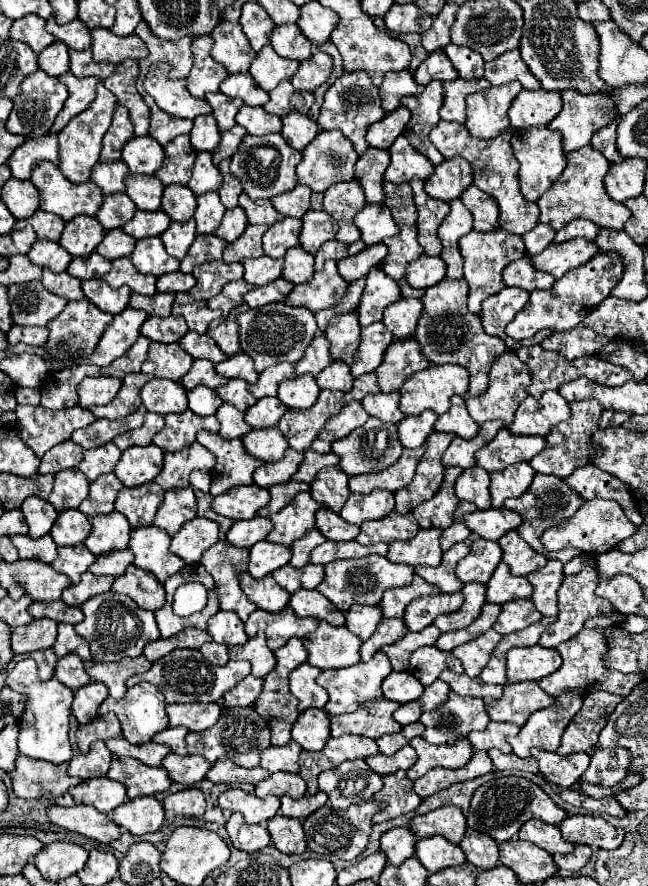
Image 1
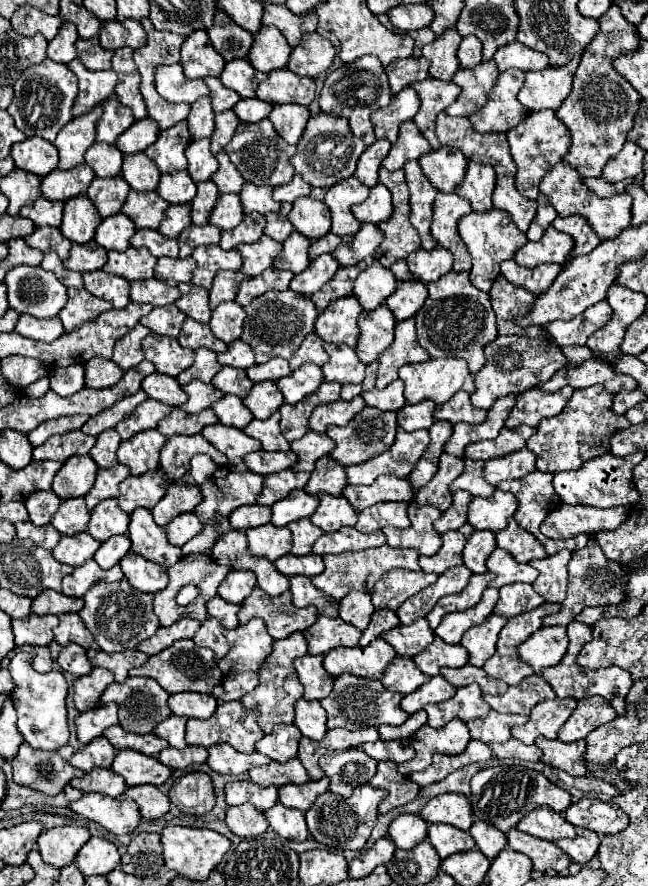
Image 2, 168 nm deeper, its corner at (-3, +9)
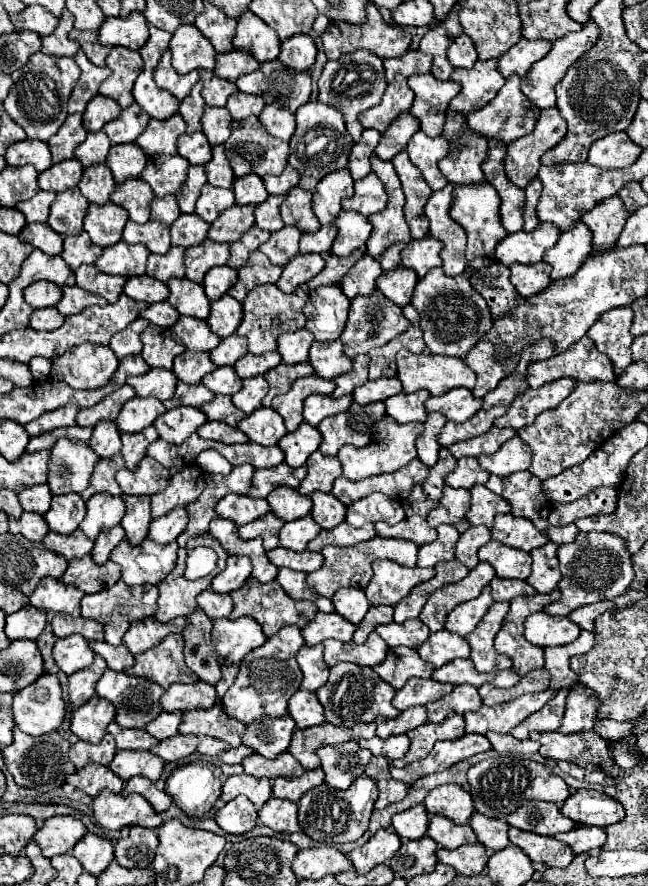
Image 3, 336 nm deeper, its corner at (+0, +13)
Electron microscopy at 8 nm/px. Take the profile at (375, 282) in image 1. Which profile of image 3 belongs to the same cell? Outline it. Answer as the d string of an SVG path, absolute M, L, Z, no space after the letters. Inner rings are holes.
M363 255L343 277L341 289L349 299L355 299L357 295L371 295L377 289L375 283L379 275L383 275L379 261L371 255Z

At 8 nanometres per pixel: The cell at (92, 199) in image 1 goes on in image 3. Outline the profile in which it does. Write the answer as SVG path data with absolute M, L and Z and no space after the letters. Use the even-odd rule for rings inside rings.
M67 159L39 173L39 187L43 191L55 191L55 193L67 191L77 187L81 177L83 177L83 165L77 159Z

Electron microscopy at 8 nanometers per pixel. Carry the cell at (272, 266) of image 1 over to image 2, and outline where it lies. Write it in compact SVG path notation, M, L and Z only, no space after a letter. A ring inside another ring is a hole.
M262 235L256 243L238 245L238 251L242 253L242 259L244 259L240 271L248 277L254 277L254 275L260 275L266 267L272 267L272 261L282 251L282 245L274 243L274 239L270 239L266 235Z

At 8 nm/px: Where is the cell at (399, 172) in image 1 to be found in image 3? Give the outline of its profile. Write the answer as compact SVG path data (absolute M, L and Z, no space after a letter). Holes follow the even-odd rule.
M403 113L399 115L399 119L395 119L391 123L391 127L381 135L381 141L379 145L375 147L375 153L379 159L383 161L391 161L399 151L403 151L409 143L409 139L419 131L419 121L409 115L409 113Z

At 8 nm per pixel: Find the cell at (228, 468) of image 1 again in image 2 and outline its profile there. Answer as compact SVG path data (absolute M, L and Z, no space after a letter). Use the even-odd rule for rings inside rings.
M214 423L204 427L202 435L230 459L230 471L246 471L246 465L242 461L244 455L262 449L258 439L246 437L240 429L236 427L226 427L222 423Z

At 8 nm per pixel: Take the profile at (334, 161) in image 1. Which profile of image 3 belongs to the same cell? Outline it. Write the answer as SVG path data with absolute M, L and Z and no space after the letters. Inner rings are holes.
M309 101L295 111L295 117L297 117L297 129L289 141L291 147L289 165L301 173L311 173L317 179L323 179L325 171L331 173L331 171L345 169L349 163L353 139L345 129L343 113L321 101Z

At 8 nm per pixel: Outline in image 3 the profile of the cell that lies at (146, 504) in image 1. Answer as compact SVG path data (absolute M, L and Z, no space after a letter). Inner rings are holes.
M145 457L135 471L121 469L117 483L125 495L155 495L165 491L171 475L159 461Z

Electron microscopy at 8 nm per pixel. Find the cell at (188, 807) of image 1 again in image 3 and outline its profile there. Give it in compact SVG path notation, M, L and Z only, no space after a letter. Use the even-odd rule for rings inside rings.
M205 761L179 765L167 777L165 793L183 813L191 817L205 817L221 795L219 775L221 771Z

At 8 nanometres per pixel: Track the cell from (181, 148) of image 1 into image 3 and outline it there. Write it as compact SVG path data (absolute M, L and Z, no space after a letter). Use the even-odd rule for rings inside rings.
M173 115L165 121L151 119L135 143L145 151L145 155L175 155L177 139L185 133L185 127L187 123L181 115Z

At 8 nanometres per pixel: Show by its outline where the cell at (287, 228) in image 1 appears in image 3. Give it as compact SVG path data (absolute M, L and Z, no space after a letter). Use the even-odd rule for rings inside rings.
M269 197L265 203L257 205L255 211L255 225L265 231L279 231L283 229L283 221L279 215L279 207L283 203L283 197Z

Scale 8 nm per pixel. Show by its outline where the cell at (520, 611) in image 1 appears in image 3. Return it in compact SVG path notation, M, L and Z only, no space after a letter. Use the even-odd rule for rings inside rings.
M495 577L491 581L491 595L495 601L511 601L519 595L535 595L537 591L527 583L527 581L521 581L521 579L499 579Z

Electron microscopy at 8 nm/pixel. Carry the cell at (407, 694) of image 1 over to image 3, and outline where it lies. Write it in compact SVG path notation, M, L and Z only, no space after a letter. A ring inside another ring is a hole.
M391 647L387 659L381 665L375 665L373 671L395 689L401 689L413 677L431 677L433 667L411 647Z

